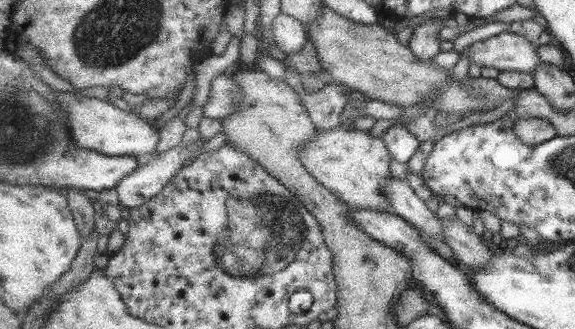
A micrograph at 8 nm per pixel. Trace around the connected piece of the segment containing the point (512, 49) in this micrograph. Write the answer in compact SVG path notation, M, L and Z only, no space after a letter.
M504 31L482 42L471 44L468 48L462 50L460 54L468 55L468 57L470 57L470 63L477 64L480 67L496 67L496 69L501 71L532 73L536 72L536 68L540 68L542 64L545 64L545 62L540 60L540 56L538 56L538 49L539 46L531 42L528 38Z

